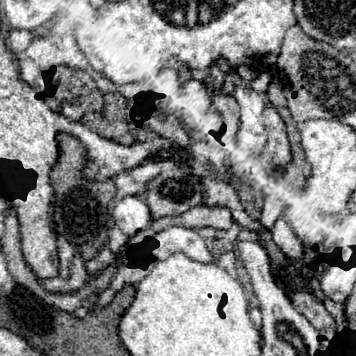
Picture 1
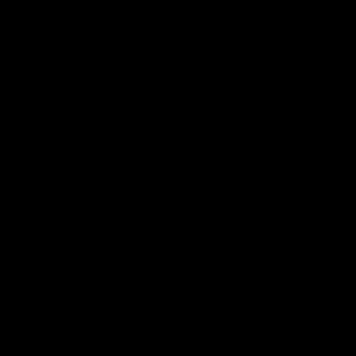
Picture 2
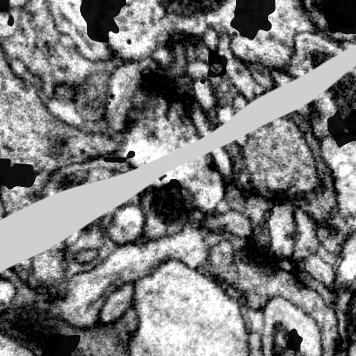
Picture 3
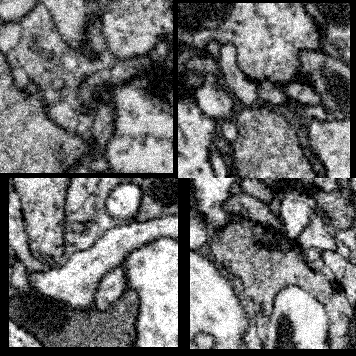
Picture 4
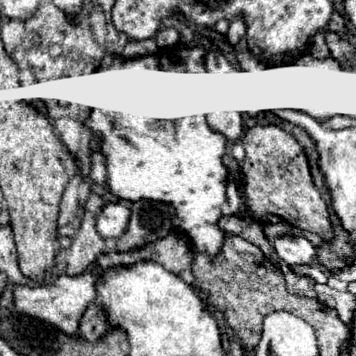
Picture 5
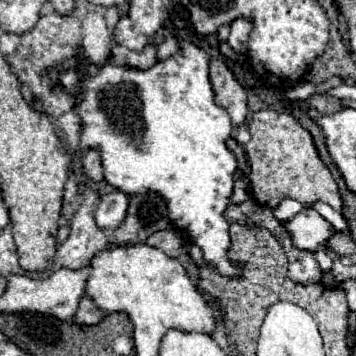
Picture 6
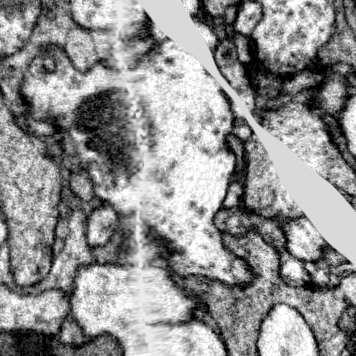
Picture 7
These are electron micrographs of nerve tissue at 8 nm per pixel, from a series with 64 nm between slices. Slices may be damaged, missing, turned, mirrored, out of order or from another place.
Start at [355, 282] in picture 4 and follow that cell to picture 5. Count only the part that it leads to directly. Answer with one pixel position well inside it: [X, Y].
[345, 302]

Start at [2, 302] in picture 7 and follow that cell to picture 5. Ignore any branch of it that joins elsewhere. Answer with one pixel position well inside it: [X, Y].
[61, 307]

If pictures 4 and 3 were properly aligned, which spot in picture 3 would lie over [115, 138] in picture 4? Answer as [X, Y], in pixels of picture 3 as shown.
[118, 140]

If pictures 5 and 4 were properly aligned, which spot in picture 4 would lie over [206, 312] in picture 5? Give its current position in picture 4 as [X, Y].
[219, 285]

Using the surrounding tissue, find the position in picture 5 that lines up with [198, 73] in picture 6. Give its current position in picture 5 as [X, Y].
[199, 58]

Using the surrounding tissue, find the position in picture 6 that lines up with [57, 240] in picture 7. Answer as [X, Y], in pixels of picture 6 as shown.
[62, 228]

